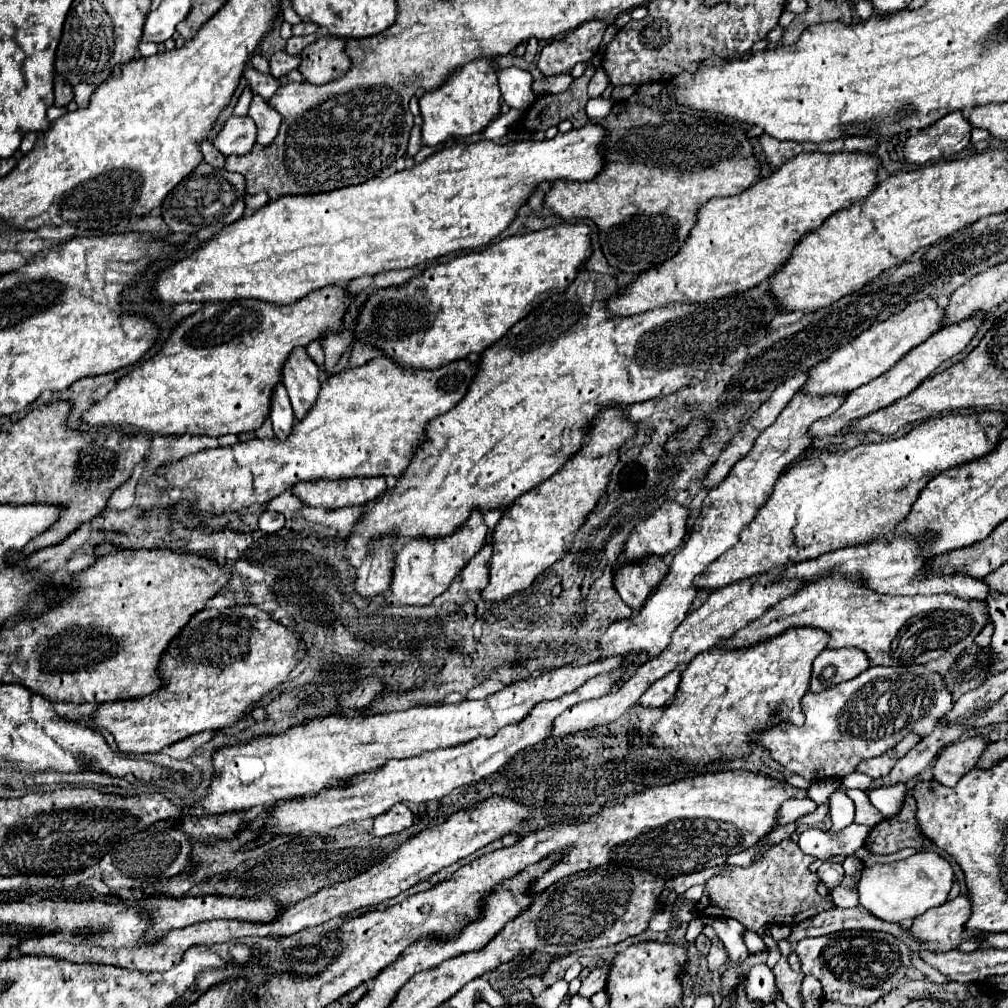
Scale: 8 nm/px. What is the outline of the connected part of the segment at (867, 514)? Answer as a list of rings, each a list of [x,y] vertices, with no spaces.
[[[973,413],[973,415],[947,415],[947,417],[933,417],[917,427],[913,427],[907,435],[891,441],[857,445],[847,451],[839,453],[823,453],[815,459],[803,459],[791,465],[781,477],[761,507],[761,513],[755,521],[739,535],[739,543],[717,557],[701,575],[695,577],[697,589],[719,589],[721,585],[729,585],[737,579],[745,579],[755,573],[767,573],[771,569],[779,569],[789,561],[805,561],[817,553],[817,537],[823,537],[823,553],[829,549],[837,549],[843,545],[855,545],[863,541],[873,541],[885,531],[893,531],[899,521],[903,521],[919,495],[919,491],[939,475],[939,471],[965,465],[971,461],[981,459],[983,455],[991,453],[995,443],[999,441],[999,433],[1005,429],[1003,417],[997,413]]]

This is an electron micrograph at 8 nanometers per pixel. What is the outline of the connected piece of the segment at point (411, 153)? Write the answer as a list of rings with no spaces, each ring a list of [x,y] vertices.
[[[415,125],[415,127],[411,129],[411,139],[409,139],[409,151],[407,151],[407,157],[413,159],[421,147],[423,147],[423,143],[421,143],[421,129]]]

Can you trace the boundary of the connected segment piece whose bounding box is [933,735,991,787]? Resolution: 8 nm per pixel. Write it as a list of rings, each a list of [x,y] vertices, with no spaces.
[[[973,735],[965,741],[957,741],[957,743],[951,743],[947,745],[935,765],[933,765],[933,775],[935,779],[939,779],[939,783],[947,785],[947,787],[953,787],[965,773],[969,773],[979,757],[983,755],[983,749],[989,745],[991,741],[983,735]]]

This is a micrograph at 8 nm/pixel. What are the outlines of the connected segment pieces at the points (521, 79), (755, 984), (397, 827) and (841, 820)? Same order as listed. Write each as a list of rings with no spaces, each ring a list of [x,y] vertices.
[[[511,66],[509,69],[501,69],[499,71],[501,95],[503,95],[503,101],[511,109],[523,111],[523,109],[527,109],[527,107],[533,105],[535,93],[531,89],[531,83],[533,83],[533,77],[525,69]]]
[[[757,965],[745,975],[745,991],[753,1001],[773,1001],[775,999],[775,975],[767,965]]]
[[[405,803],[393,805],[387,813],[381,813],[379,817],[375,817],[373,835],[385,837],[385,835],[391,835],[391,833],[399,833],[399,831],[411,827],[413,821],[415,821],[415,815]]]
[[[833,793],[829,797],[829,801],[831,801],[829,833],[831,833],[831,837],[837,837],[841,833],[841,829],[853,821],[853,801],[845,793]]]

